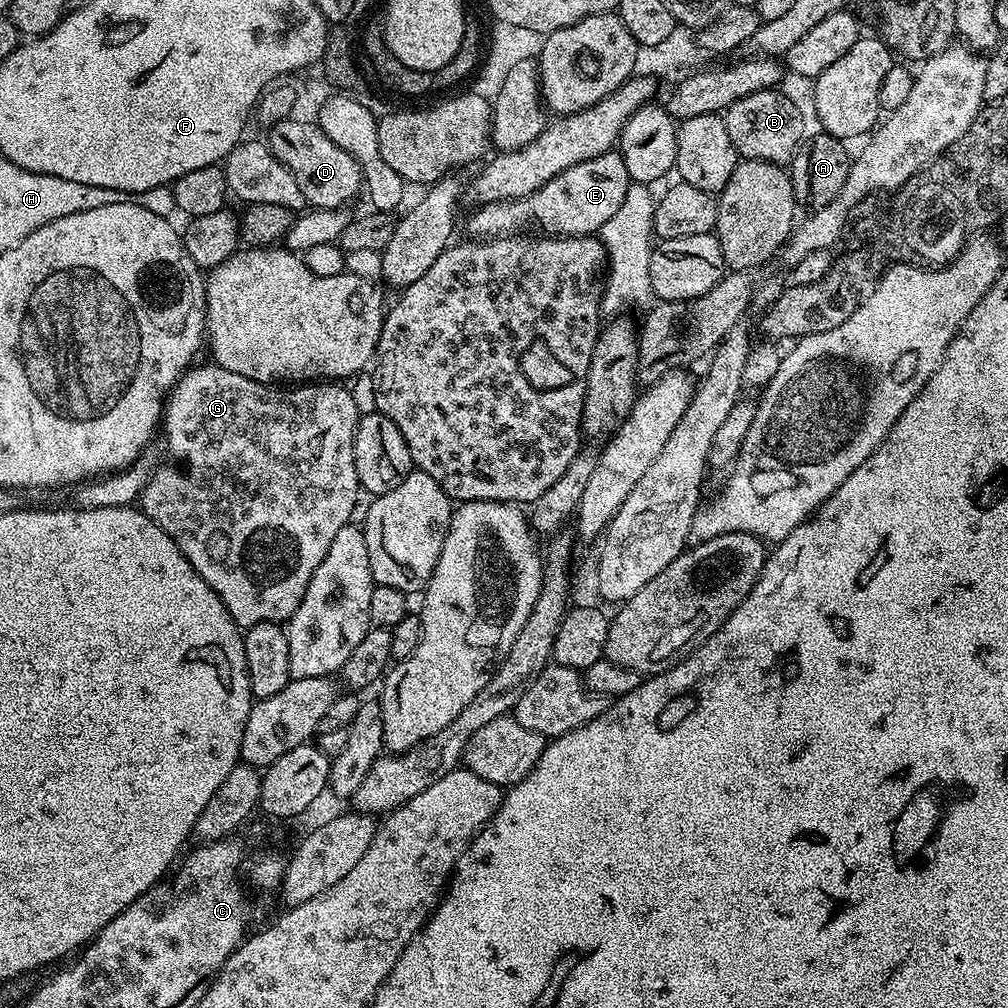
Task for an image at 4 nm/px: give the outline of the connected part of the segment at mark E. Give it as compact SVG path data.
M613 150L610 152L603 152L598 154L598 158L590 158L589 160L583 160L578 162L574 166L570 166L566 170L562 170L562 174L558 174L554 178L550 178L550 182L546 182L546 186L542 186L538 190L534 190L534 194L524 196L521 200L495 200L489 204L480 204L477 207L477 212L473 214L468 220L468 232L467 235L472 238L495 238L498 236L514 236L517 235L521 230L528 230L533 224L533 229L539 230L541 233L549 236L591 236L599 233L602 226L606 226L606 222L610 222L610 218L614 218L614 214L618 214L618 210L622 206L622 198L626 198L629 186L628 171L626 170L626 162L620 156L619 151Z

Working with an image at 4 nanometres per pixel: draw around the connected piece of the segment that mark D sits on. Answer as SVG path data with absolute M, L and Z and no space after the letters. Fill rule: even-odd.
M296 119L283 120L267 129L266 143L269 150L274 158L278 158L278 162L282 162L282 166L286 166L286 170L290 170L290 174L294 174L294 178L298 178L298 187L302 189L305 201L312 208L348 206L362 192L358 162L337 143L332 142L315 123L307 124L304 120Z

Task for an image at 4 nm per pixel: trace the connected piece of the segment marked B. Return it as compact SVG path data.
M763 88L758 94L746 94L746 98L738 98L722 114L726 134L730 134L730 142L734 142L737 157L745 160L761 160L781 166L791 165L794 154L804 141L804 116L800 108L776 88Z

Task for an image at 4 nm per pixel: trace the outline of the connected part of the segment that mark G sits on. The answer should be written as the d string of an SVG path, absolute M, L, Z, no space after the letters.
M205 362L189 367L188 371L176 381L172 391L168 393L162 417L162 436L168 443L168 452L176 460L184 463L184 468L157 467L140 493L139 507L147 514L182 550L182 554L194 566L194 570L222 598L230 618L241 628L247 630L258 622L275 620L287 622L294 610L302 602L306 594L306 586L310 586L310 578L314 578L314 570L326 558L326 550L330 550L330 542L353 519L356 512L356 499L362 496L360 479L354 466L354 438L356 423L360 421L361 409L356 409L356 400L340 382L304 382L299 386L273 386L257 380L246 378L242 374L234 374L234 370L219 368L217 364Z

